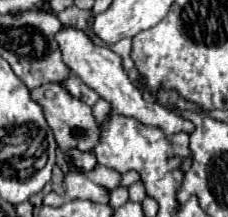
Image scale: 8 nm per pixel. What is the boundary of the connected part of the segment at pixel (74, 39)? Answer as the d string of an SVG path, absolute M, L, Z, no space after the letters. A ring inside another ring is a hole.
M63 27L57 33L57 43L61 47L63 53L63 61L67 63L67 67L73 71L73 75L77 75L85 85L89 85L93 91L99 93L101 99L105 99L111 109L117 115L125 115L125 117L133 117L143 125L149 127L161 127L161 131L165 131L165 135L175 135L175 133L193 133L193 123L169 109L165 109L159 103L147 103L139 89L129 81L127 73L123 71L121 65L121 57L113 51L109 51L107 47L95 47L91 38L84 31L73 29L73 27Z

